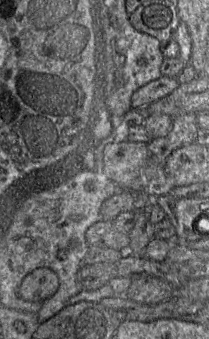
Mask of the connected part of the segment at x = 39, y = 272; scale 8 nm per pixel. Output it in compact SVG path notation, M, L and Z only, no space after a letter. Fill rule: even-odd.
M40 267L23 278L18 295L30 302L43 302L54 295L58 287L57 274L50 268Z

